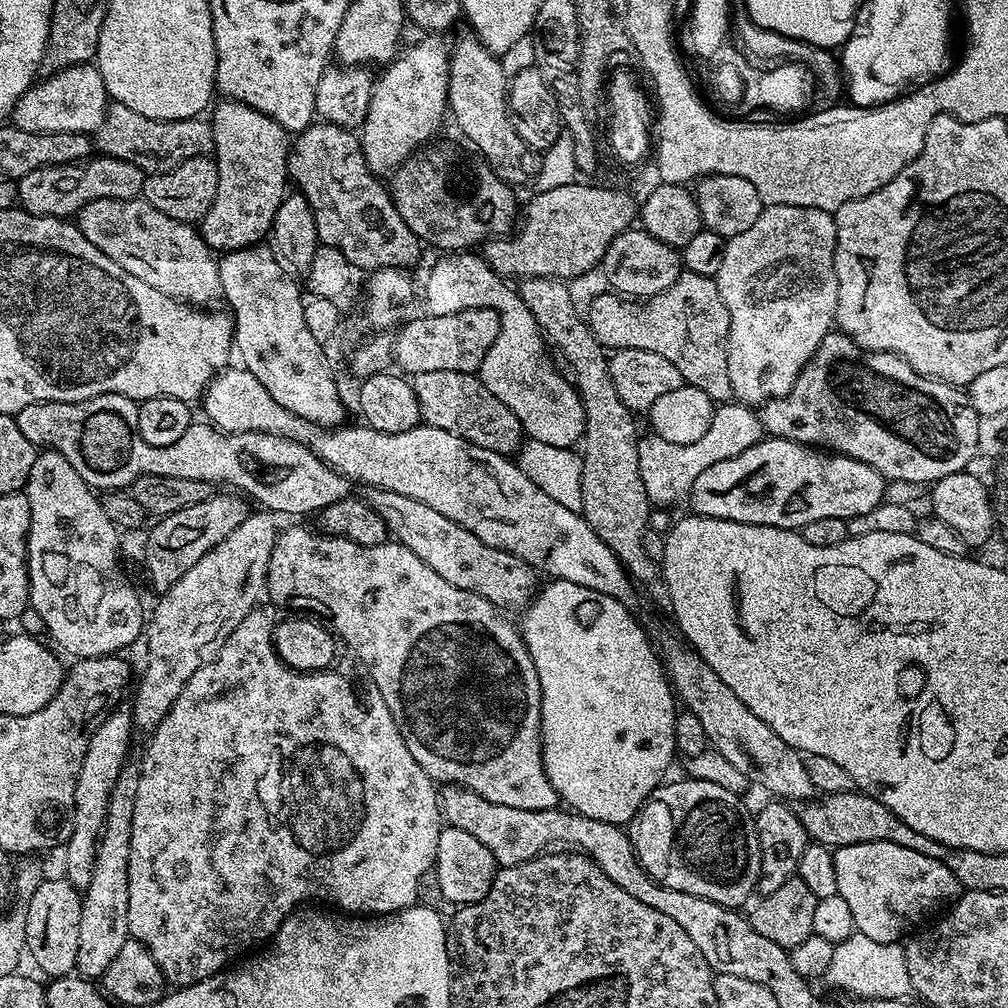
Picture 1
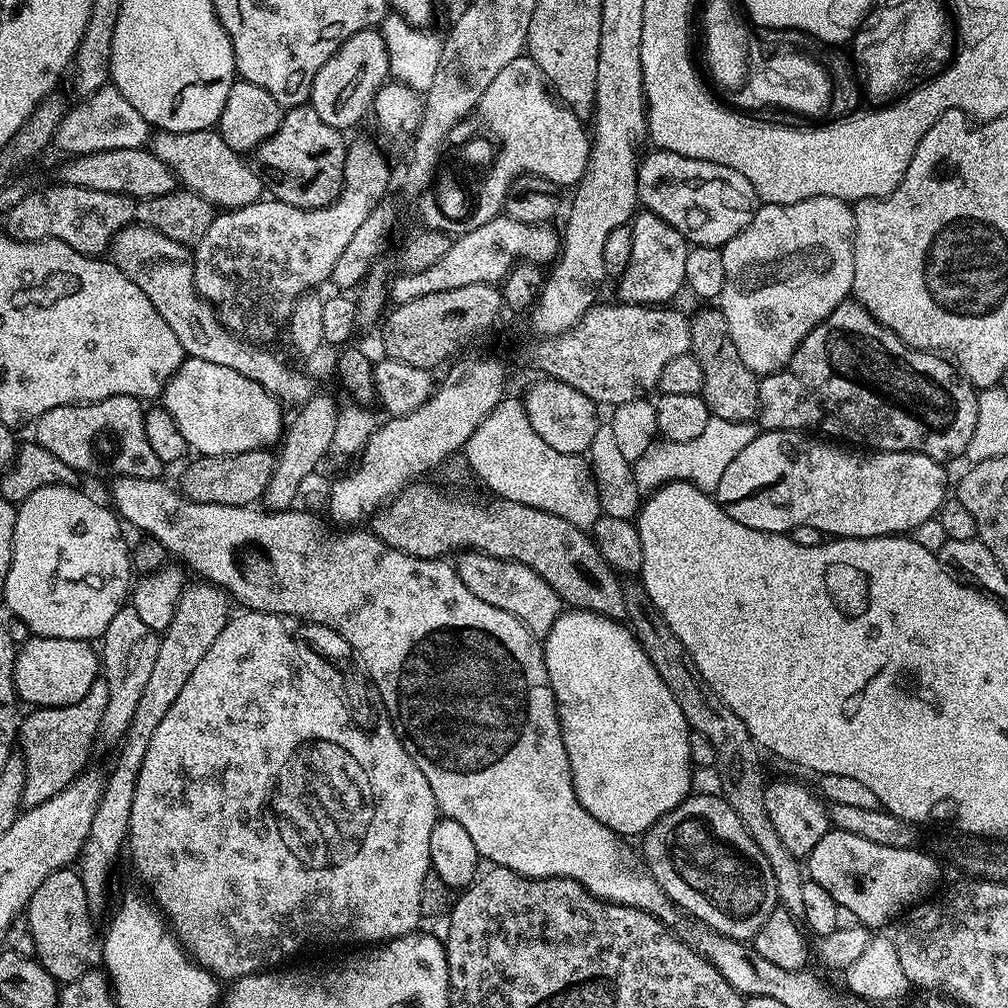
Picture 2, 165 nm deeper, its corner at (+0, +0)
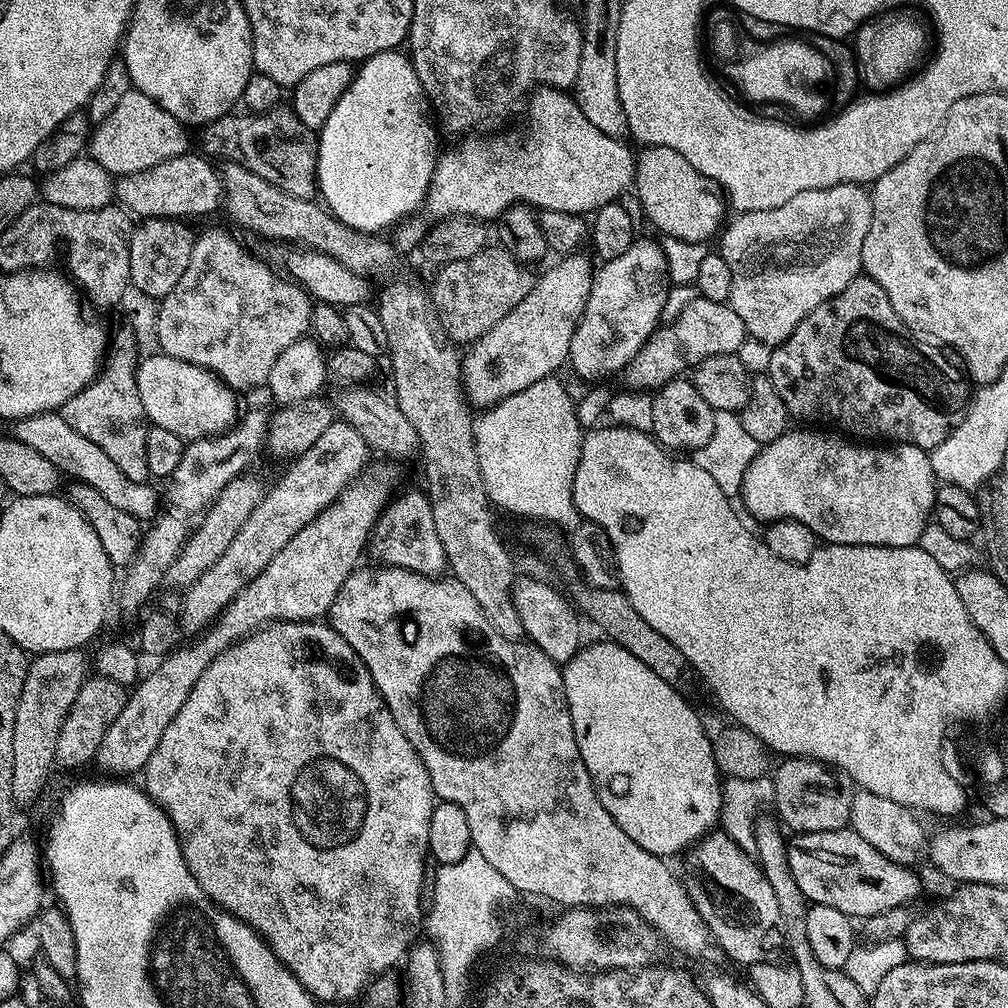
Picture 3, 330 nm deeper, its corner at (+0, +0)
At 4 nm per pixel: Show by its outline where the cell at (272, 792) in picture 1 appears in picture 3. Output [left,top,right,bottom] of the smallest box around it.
[142,621,434,1004]

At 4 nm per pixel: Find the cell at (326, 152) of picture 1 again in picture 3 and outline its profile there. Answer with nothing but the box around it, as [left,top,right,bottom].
[199,106,318,199]

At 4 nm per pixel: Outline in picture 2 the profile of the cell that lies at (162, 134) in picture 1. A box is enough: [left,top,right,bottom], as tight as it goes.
[150,130,266,210]

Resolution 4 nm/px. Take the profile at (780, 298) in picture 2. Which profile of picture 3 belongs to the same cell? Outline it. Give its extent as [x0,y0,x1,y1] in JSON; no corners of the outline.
[718,184,872,346]

